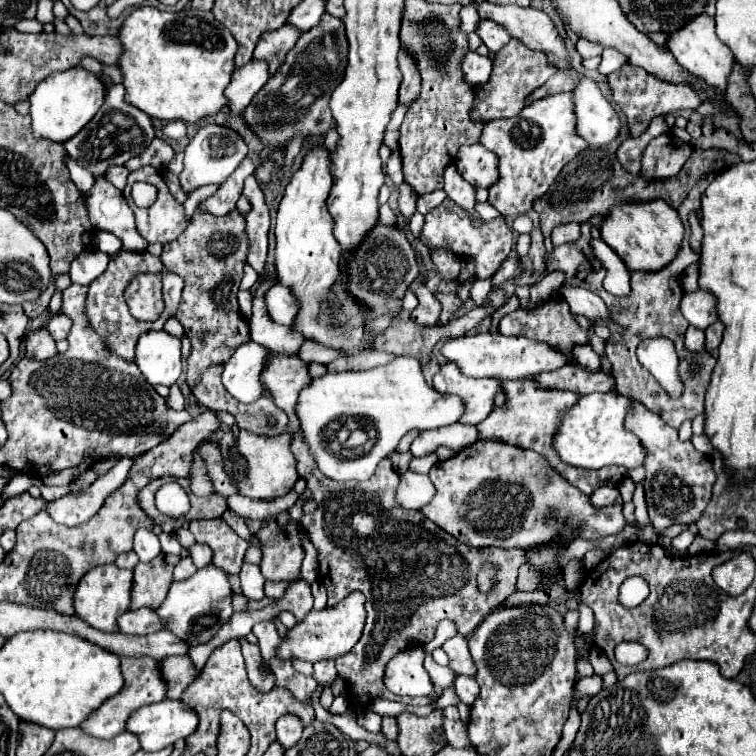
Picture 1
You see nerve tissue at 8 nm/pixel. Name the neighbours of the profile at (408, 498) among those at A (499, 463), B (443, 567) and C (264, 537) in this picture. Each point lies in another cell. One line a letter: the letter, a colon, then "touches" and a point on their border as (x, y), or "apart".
A: touches (434, 494)
B: touches (400, 504)
C: apart

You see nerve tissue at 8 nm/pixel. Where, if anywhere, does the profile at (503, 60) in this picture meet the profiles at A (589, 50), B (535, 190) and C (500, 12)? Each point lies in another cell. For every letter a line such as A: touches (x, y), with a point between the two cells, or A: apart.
A: apart
B: touches (510, 116)
C: touches (529, 47)

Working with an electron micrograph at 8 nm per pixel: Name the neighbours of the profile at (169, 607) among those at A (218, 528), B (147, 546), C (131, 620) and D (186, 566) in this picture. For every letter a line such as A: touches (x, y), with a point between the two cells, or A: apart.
A: touches (220, 568)
B: apart
C: touches (161, 618)
D: touches (187, 577)

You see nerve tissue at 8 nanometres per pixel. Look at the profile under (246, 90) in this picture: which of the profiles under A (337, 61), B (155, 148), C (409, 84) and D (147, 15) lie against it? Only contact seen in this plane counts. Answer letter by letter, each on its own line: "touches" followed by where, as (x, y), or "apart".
A: touches (257, 92)
B: apart
C: apart
D: touches (226, 86)

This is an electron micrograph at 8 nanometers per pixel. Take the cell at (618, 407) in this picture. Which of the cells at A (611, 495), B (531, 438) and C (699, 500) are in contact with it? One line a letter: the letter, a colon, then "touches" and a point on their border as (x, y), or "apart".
A: apart
B: touches (568, 462)
C: touches (635, 433)

